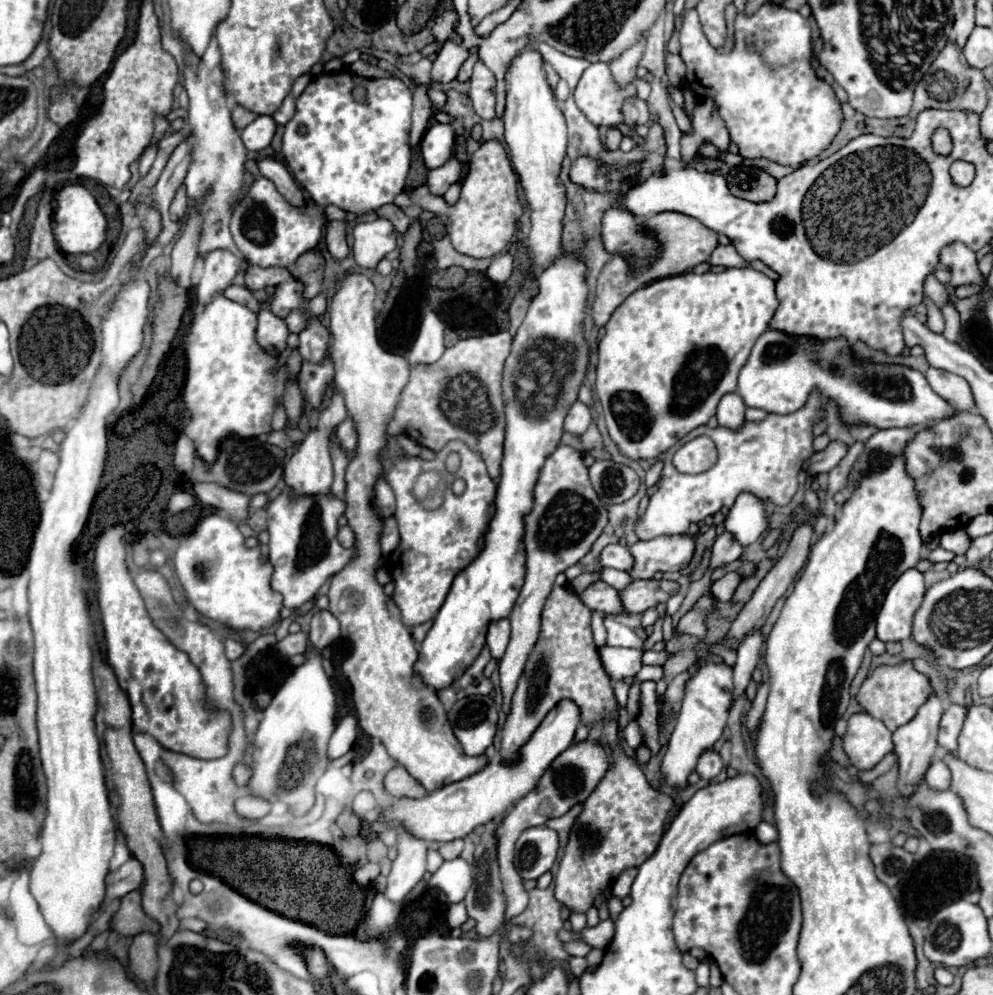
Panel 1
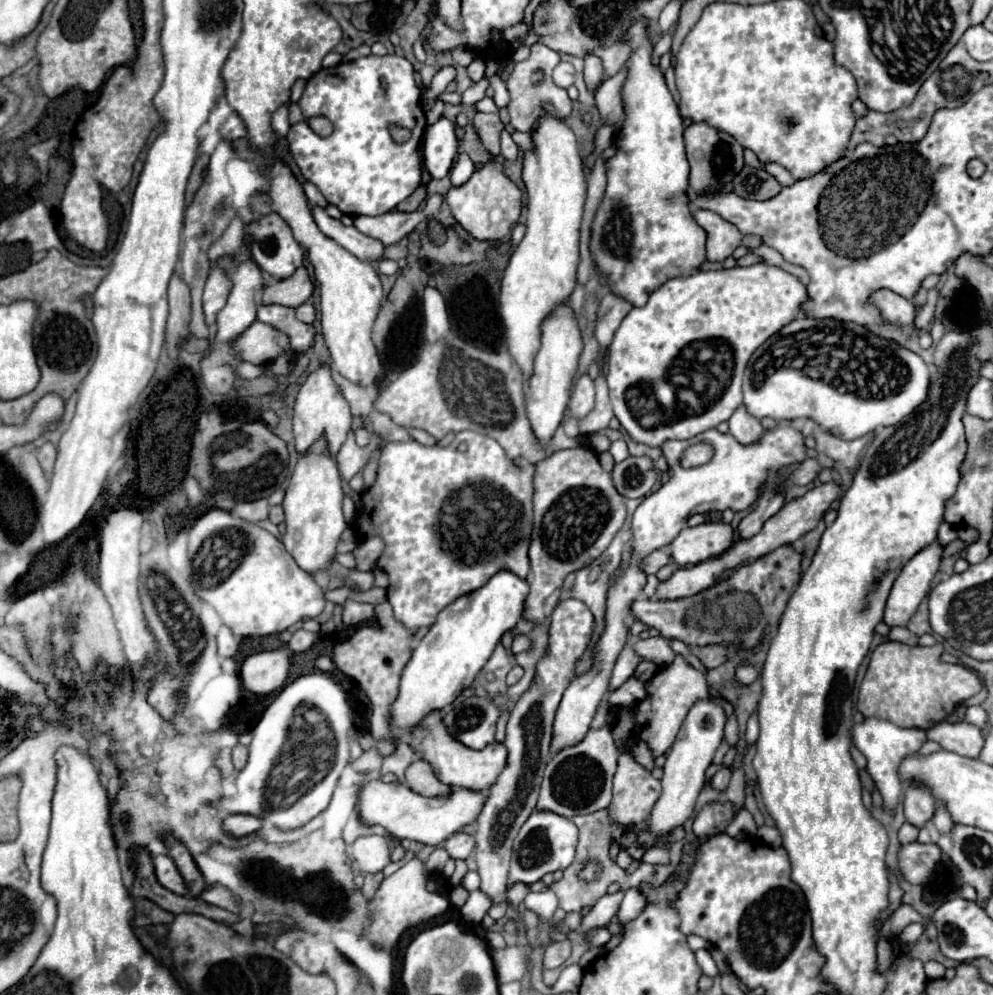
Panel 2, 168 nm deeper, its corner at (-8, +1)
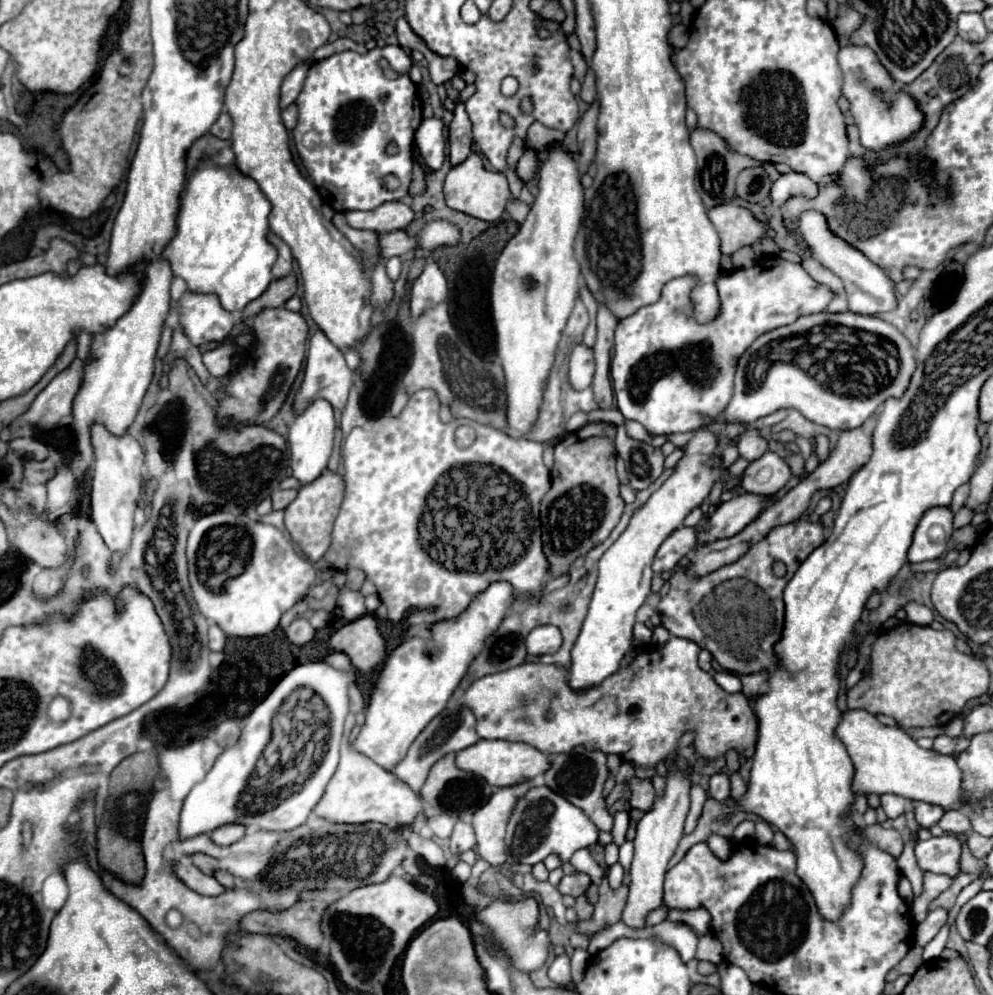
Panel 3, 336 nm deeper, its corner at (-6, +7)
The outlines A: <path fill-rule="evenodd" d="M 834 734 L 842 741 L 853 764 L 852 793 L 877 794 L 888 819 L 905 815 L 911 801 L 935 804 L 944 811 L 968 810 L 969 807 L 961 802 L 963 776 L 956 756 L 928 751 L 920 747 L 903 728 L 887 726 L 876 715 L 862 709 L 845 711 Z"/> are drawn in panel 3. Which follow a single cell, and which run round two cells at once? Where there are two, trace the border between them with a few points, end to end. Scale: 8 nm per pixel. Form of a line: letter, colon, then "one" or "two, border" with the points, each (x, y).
A: two, border (879, 797), (884, 793), (895, 793), (902, 795), (910, 801)

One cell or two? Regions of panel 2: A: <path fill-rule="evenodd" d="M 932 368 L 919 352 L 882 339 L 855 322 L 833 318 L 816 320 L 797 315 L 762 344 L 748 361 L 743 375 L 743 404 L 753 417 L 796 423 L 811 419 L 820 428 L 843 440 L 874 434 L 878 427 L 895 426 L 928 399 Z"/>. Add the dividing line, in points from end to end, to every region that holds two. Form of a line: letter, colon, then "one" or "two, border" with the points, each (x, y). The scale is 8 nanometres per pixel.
A: one

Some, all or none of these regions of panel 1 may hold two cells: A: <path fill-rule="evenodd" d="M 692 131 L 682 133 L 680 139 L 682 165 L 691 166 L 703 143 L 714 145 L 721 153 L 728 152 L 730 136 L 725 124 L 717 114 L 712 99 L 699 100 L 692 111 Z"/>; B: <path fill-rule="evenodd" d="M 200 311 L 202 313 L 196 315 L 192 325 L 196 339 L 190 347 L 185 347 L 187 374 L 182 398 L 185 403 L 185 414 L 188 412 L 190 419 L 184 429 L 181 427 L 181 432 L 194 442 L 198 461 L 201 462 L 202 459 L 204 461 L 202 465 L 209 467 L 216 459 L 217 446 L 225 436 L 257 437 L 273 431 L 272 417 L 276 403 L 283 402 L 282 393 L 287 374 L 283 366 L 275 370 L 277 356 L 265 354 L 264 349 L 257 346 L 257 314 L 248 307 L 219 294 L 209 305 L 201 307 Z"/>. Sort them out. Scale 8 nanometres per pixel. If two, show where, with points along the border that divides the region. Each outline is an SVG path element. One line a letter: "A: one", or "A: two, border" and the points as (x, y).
A: one
B: one

